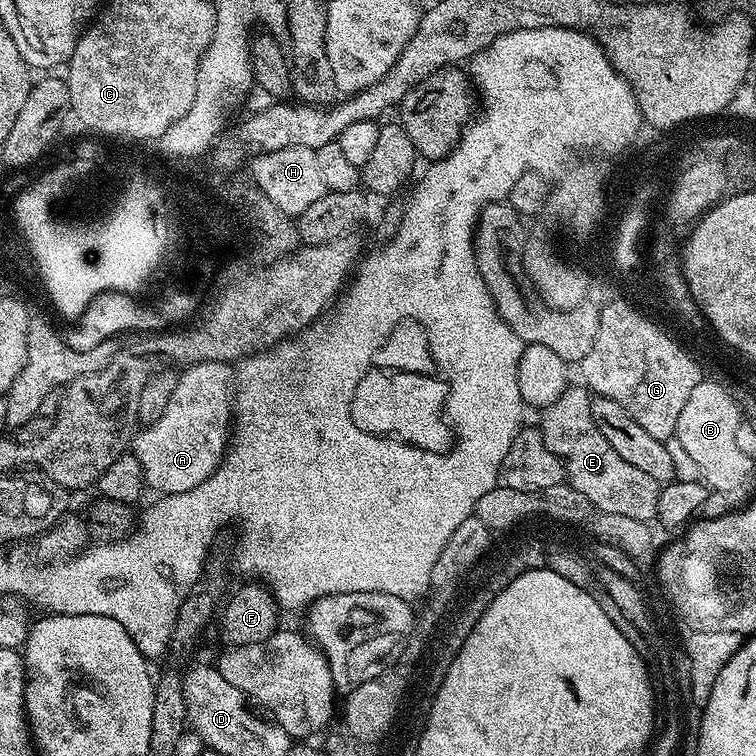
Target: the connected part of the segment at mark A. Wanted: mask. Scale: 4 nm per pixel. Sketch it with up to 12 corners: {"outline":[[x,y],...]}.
{"outline":[[231,363],[189,364],[131,451],[144,483],[194,490],[228,451]]}

